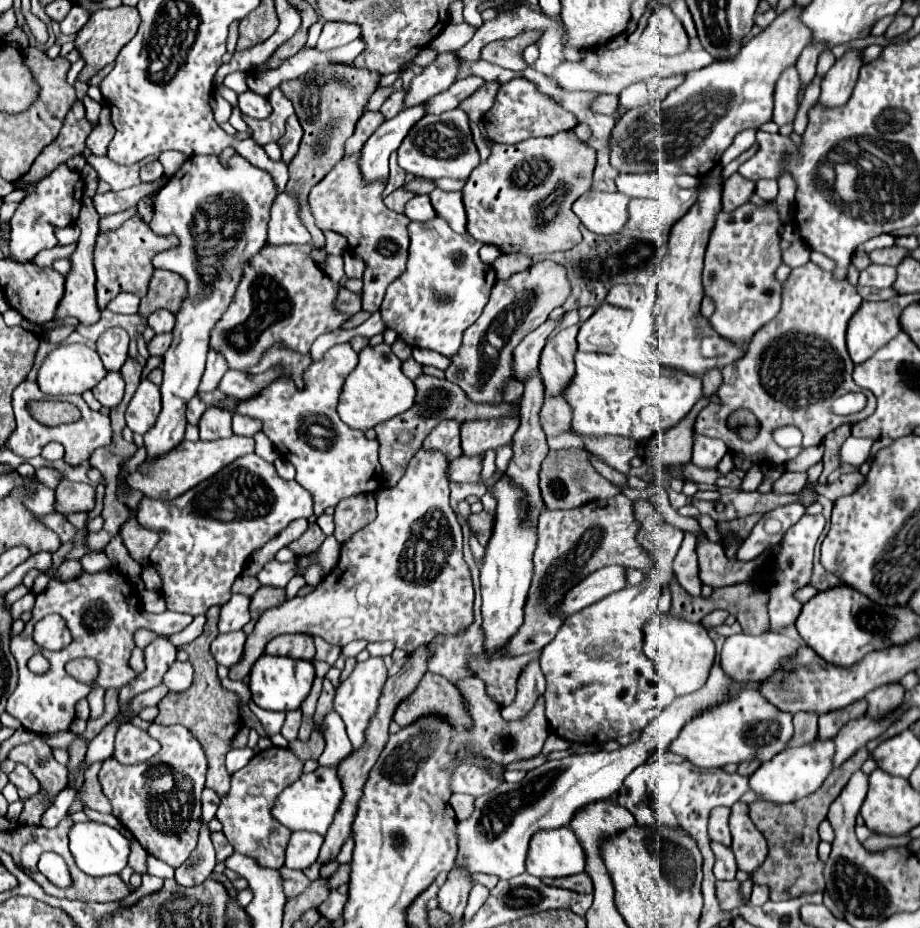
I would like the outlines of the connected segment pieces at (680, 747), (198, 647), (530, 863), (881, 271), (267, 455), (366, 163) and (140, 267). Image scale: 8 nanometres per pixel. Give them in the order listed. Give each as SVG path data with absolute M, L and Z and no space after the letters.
M744 690L736 700L706 710L688 722L680 736L670 744L670 752L684 756L700 768L720 768L744 760L768 762L786 748L792 734L792 714L774 708L774 704L770 704L760 692Z
M212 606L210 612L206 614L208 622L204 626L204 632L194 642L182 646L190 656L188 658L190 664L194 666L194 682L184 692L168 692L158 702L160 714L154 722L158 722L158 724L182 724L194 736L198 736L198 740L206 748L206 756L208 756L206 788L214 790L218 796L226 796L226 792L230 790L230 774L224 766L224 758L230 750L230 744L232 744L236 732L242 726L242 716L240 716L242 700L240 700L238 694L228 692L220 686L220 680L218 680L218 674L216 674L216 660L210 654L210 642L218 636L218 616L220 616L220 608Z
M566 828L542 830L530 840L526 872L536 878L562 878L584 872L584 850Z
M868 266L860 272L860 284L872 288L890 288L896 280L896 268L892 266Z
M258 432L256 436L254 436L254 440L256 440L256 454L262 458L262 460L266 460L266 462L274 462L276 458L278 458L278 450L274 448L274 444L268 440L268 436L264 434L264 432Z
M414 106L414 108L402 110L398 116L386 120L368 138L368 142L362 148L362 160L360 160L362 174L368 182L388 178L390 154L394 150L398 150L398 146L402 144L402 140L410 132L410 128L424 116L426 116L426 106Z
M136 214L134 218L126 220L118 230L100 232L94 248L94 268L96 268L96 292L98 292L98 308L104 310L114 296L122 292L130 292L136 296L146 296L148 282L154 272L152 258L168 248L174 248L178 244L176 236L158 236L152 232L152 228Z

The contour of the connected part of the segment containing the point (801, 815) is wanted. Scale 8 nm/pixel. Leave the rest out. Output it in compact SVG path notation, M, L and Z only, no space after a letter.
M860 748L854 756L850 756L842 766L838 766L828 776L828 780L822 784L818 792L802 800L790 804L770 804L768 800L760 800L750 804L750 818L756 824L756 828L764 834L770 848L766 862L752 874L752 882L770 886L770 900L778 902L788 898L800 898L804 894L824 890L824 878L822 878L824 862L818 858L818 844L820 844L818 826L822 820L826 820L830 804L838 798L842 788L848 784L850 776L860 770L866 758L868 758L868 750Z

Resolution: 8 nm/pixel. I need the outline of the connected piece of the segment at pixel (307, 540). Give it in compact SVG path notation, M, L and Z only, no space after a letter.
M310 524L308 530L292 544L288 544L288 548L296 554L296 556L308 556L312 552L316 552L320 548L320 544L324 542L324 532L320 530L318 524Z

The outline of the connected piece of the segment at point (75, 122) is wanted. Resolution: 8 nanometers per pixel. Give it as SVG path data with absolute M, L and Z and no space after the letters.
M76 100L76 104L66 114L60 136L42 150L42 154L34 160L30 172L14 182L14 190L20 190L28 184L36 184L36 180L40 180L42 176L48 176L54 168L58 168L58 164L66 162L76 154L82 154L84 140L90 132L92 132L92 124L86 120L84 104Z

